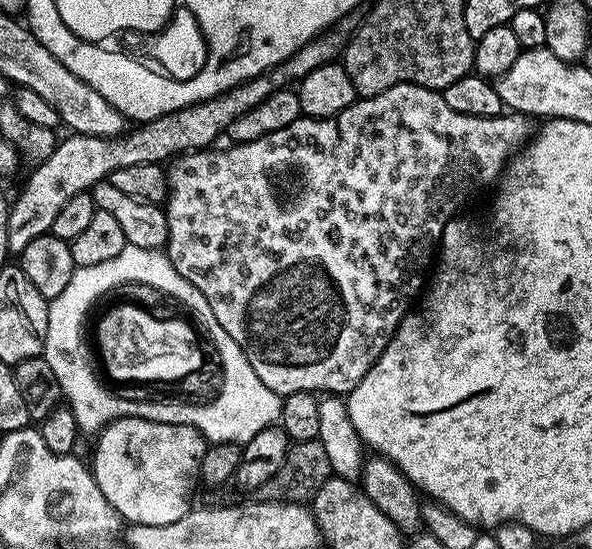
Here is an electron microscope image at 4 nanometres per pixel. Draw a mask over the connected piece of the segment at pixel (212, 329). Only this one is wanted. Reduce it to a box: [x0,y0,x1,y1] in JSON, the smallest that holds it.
[41,243,281,445]

